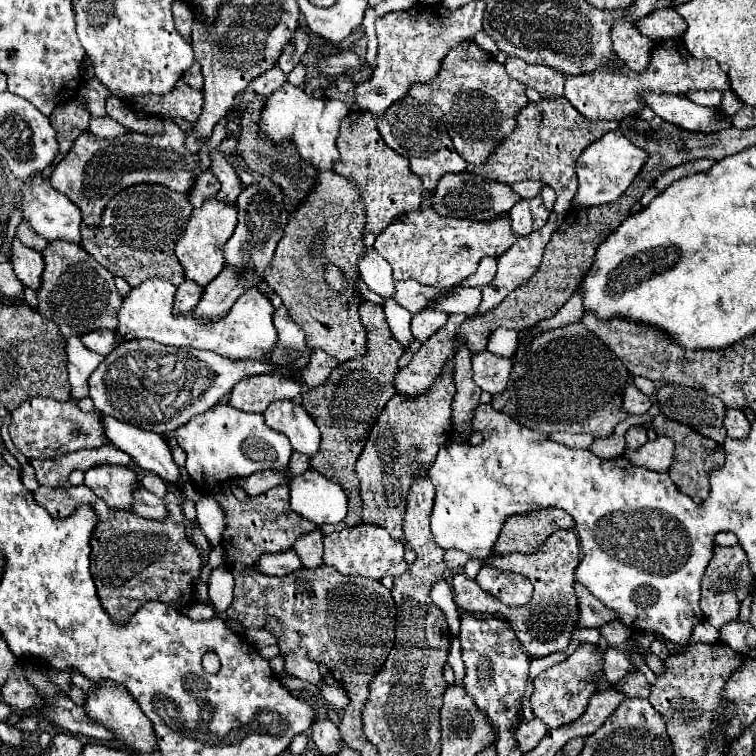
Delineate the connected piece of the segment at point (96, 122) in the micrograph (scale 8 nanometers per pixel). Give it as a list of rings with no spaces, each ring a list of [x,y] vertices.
[[[104,116],[104,118],[90,118],[90,132],[94,132],[94,136],[98,138],[116,138],[116,136],[124,136],[124,132],[128,132],[128,128],[124,128],[122,124],[118,124],[116,120]]]

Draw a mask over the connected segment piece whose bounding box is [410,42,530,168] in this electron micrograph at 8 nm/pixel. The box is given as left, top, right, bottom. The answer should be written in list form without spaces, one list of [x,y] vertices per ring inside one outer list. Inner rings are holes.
[[[466,42],[446,54],[434,80],[414,84],[410,88],[410,96],[418,102],[440,106],[456,152],[468,164],[478,168],[480,164],[486,164],[486,158],[494,152],[494,148],[514,130],[518,112],[530,102],[524,90],[526,86],[512,80],[506,74],[504,64],[496,62],[492,54],[480,50],[474,42]]]

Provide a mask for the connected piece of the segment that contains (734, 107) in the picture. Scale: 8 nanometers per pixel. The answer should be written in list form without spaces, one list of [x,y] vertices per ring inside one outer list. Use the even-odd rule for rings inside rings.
[[[726,90],[724,92],[724,96],[722,96],[722,104],[720,104],[720,108],[722,108],[722,112],[724,114],[728,114],[728,116],[734,116],[736,112],[738,112],[738,108],[742,106],[742,102],[738,100],[738,96],[734,96],[734,92],[732,90]]]

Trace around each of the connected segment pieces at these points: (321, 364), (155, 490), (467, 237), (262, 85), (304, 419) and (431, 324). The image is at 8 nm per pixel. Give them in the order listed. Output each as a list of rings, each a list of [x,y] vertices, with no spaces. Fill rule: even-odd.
[[[314,350],[310,364],[306,368],[302,368],[302,382],[306,388],[316,388],[320,384],[326,382],[326,376],[338,366],[338,360],[328,356],[322,350]]]
[[[146,474],[146,476],[140,480],[140,484],[142,484],[148,492],[152,492],[152,494],[156,494],[156,496],[160,496],[160,498],[164,498],[166,492],[168,492],[166,484],[162,484],[162,478],[160,478],[160,476],[154,476],[154,474]]]
[[[432,208],[410,212],[404,218],[394,220],[384,232],[378,234],[374,248],[392,266],[394,280],[416,280],[422,286],[452,288],[466,276],[474,274],[480,258],[502,256],[518,236],[510,228],[510,216],[498,216],[492,222],[474,222],[450,216],[438,216]]]
[[[274,66],[274,68],[270,68],[270,72],[264,72],[262,76],[258,76],[258,80],[254,80],[252,84],[250,84],[250,88],[256,92],[256,94],[260,94],[260,96],[270,96],[272,92],[276,92],[276,88],[278,86],[282,86],[284,84],[284,72],[278,68],[278,66]]]
[[[278,400],[268,406],[264,420],[272,430],[288,436],[294,452],[302,452],[308,458],[318,454],[320,430],[302,406],[294,404],[292,400]]]
[[[418,312],[414,318],[412,318],[412,334],[414,334],[414,340],[416,342],[426,342],[432,332],[436,332],[438,328],[442,328],[448,320],[448,314],[442,314],[442,312]]]

